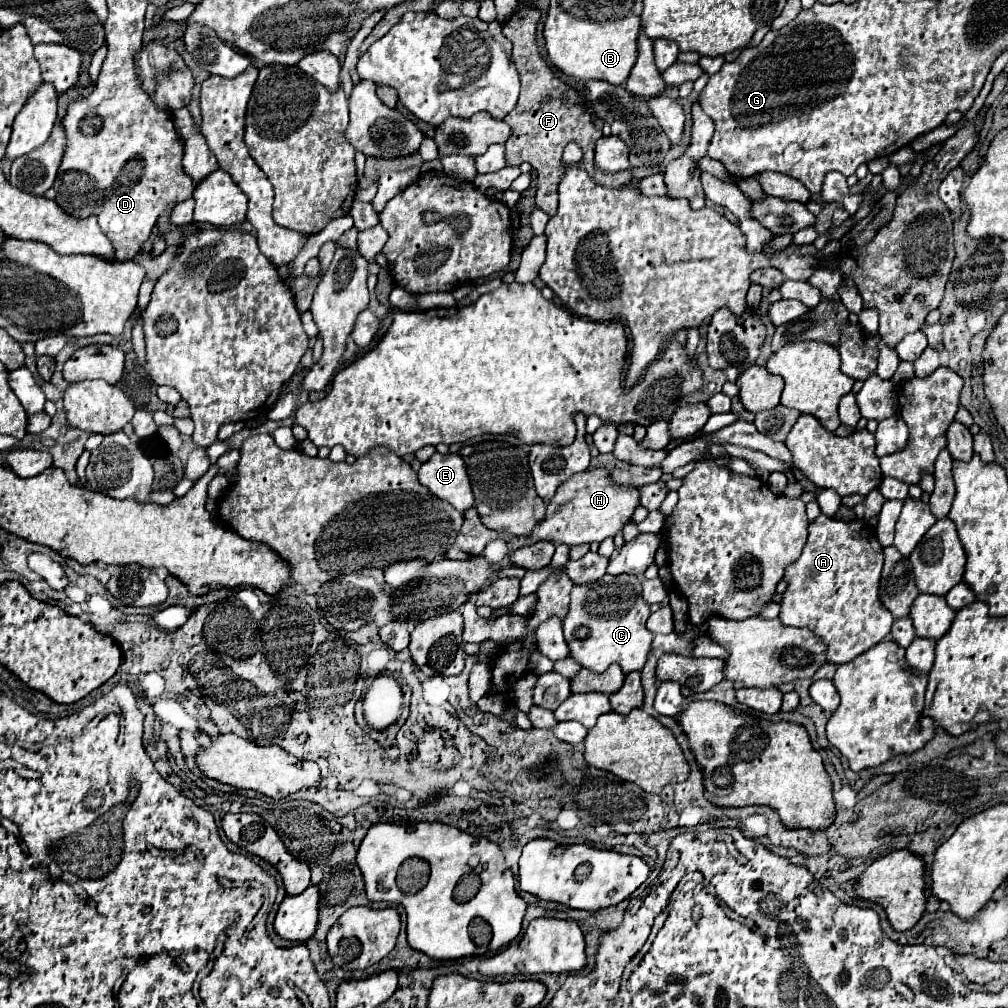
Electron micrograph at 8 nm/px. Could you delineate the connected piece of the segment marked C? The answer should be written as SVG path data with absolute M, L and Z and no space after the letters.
M606 574L594 584L580 584L572 590L570 612L564 618L564 636L572 658L584 668L602 672L610 664L620 664L624 674L640 672L652 650L654 634L646 628L650 606L642 600L642 586L636 576Z

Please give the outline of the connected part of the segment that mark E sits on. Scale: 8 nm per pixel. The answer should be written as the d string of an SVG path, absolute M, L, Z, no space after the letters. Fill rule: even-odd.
M434 454L418 470L420 484L440 500L450 502L456 510L468 510L474 504L474 494L466 464L460 454Z

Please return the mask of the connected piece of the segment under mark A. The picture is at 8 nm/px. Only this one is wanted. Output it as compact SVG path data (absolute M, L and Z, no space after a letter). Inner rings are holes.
M820 514L816 522L808 524L808 542L802 556L786 568L788 590L782 598L782 612L780 603L771 602L758 617L773 619L780 613L786 626L810 628L826 642L828 662L846 664L882 642L892 628L894 618L878 598L882 564L882 546L868 522L840 522Z

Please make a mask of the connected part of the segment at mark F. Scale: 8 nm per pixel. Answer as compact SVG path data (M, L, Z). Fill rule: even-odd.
M518 8L510 20L506 20L502 24L502 32L506 38L510 38L510 42L514 44L512 48L512 60L518 68L518 74L520 74L520 80L522 80L522 92L520 92L520 98L518 98L518 104L516 108L504 118L506 124L512 126L512 136L510 140L506 142L506 152L504 152L504 158L506 158L506 166L518 166L522 162L530 162L532 168L536 170L538 174L538 188L536 188L536 206L542 208L548 216L554 216L556 214L556 208L558 208L558 172L560 172L560 166L562 166L562 152L566 148L566 144L570 142L576 142L582 146L584 150L584 170L590 174L590 178L606 188L622 188L626 184L632 182L632 170L624 170L624 172L618 172L614 176L602 172L596 168L594 164L594 144L596 140L602 136L602 130L598 130L592 122L592 110L586 106L584 98L578 94L578 90L574 90L572 86L564 84L556 72L546 64L546 60L540 56L540 50L536 46L536 26L540 22L540 16L542 12L538 8ZM562 94L568 94L568 102L560 102L560 96Z

